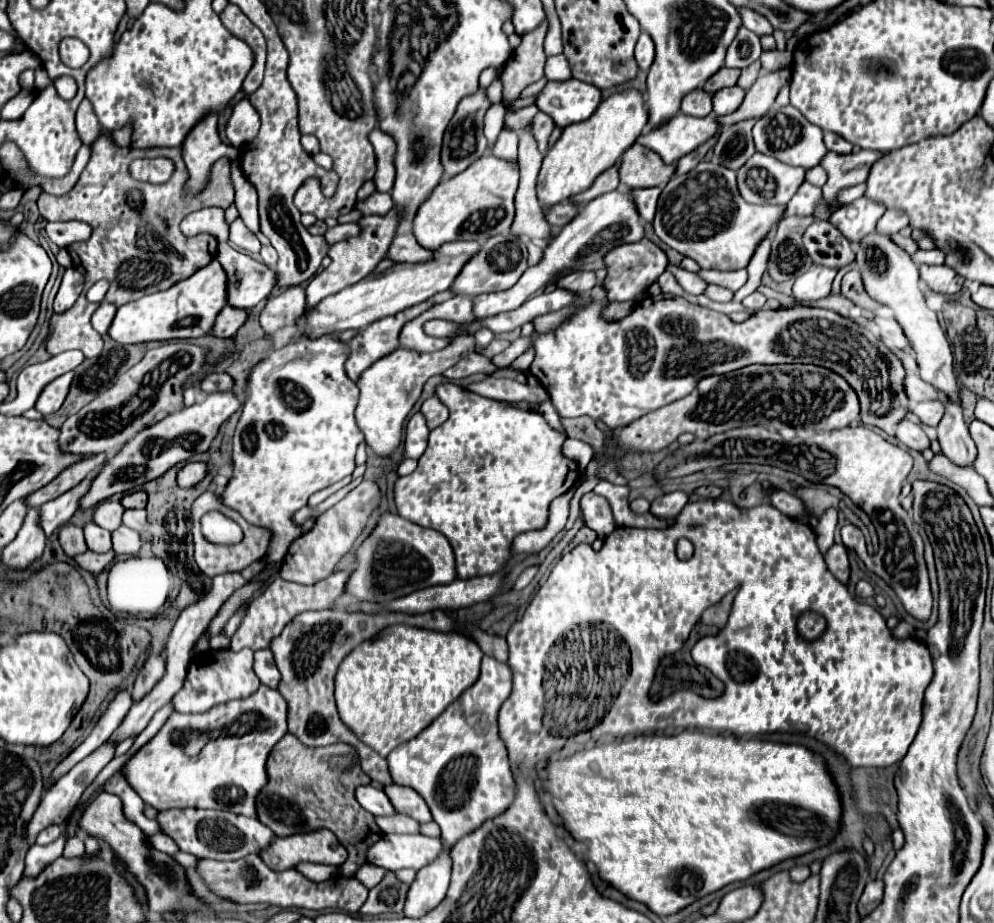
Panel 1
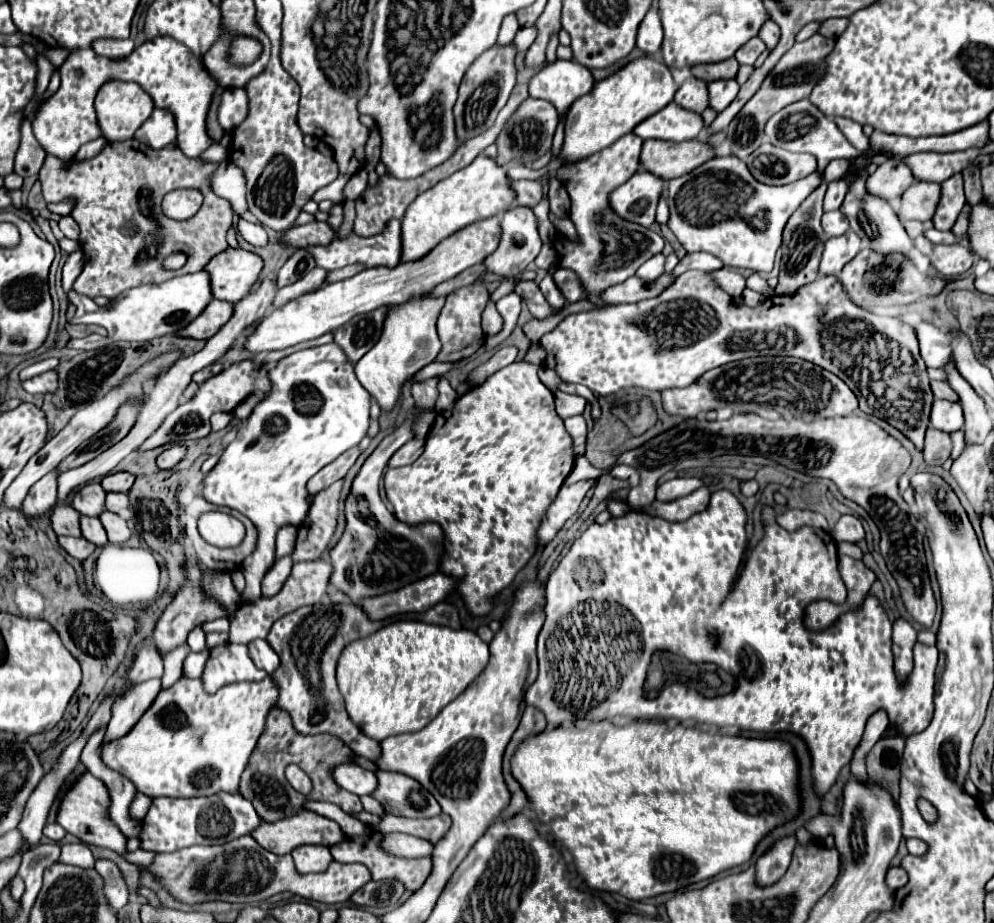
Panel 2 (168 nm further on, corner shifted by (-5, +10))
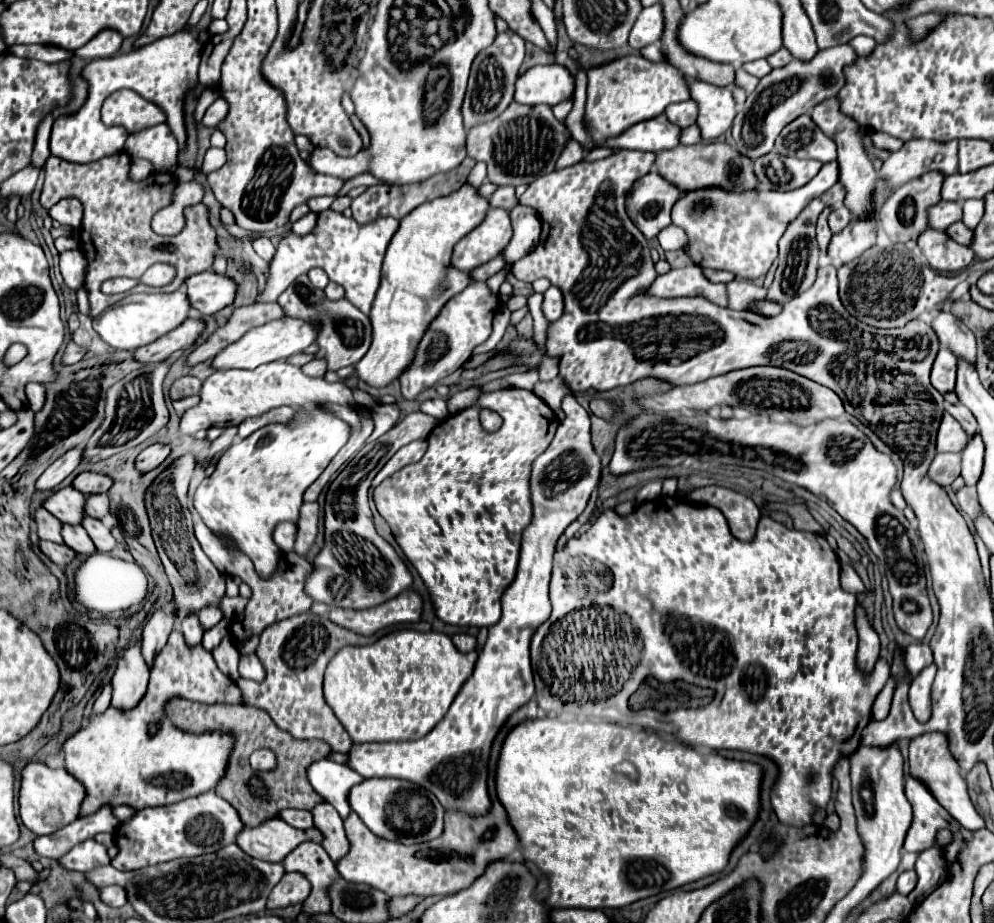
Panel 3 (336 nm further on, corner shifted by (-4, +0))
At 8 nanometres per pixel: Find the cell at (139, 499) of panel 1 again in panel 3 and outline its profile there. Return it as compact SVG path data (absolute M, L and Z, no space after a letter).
M80 473L72 485L84 495L96 495L96 493L106 493L112 487L112 479L96 473Z

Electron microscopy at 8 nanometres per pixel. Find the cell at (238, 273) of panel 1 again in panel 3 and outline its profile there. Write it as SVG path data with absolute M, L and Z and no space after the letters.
M214 271L198 273L186 279L188 297L194 309L198 309L202 315L214 315L220 309L234 303L238 285L228 275L218 275Z

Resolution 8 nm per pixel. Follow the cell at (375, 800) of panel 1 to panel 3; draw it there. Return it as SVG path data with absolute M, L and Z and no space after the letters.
M322 759L308 767L310 785L320 793L342 817L342 821L352 813L348 803L348 793L354 785L362 783L364 777L346 765L338 765L330 759Z

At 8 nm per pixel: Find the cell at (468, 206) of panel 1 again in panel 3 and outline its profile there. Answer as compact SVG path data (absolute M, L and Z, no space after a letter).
M464 183L450 195L428 201L410 211L390 241L382 267L382 283L374 299L370 321L374 327L372 345L356 365L356 375L368 387L386 387L408 369L416 357L420 339L442 307L458 295L468 283L468 273L450 267L452 247L476 229L490 209L490 201L478 193L478 187Z

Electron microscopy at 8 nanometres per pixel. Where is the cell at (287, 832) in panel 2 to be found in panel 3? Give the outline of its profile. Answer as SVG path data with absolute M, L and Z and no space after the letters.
M278 817L268 819L262 827L244 827L236 839L238 847L250 857L278 863L304 841L322 843L322 833L318 829L296 829Z

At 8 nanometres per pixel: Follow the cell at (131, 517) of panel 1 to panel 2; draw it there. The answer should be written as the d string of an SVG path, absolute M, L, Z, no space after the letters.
M107 493L107 501L105 501L105 509L109 511L119 511L123 507L129 507L129 497L125 493Z

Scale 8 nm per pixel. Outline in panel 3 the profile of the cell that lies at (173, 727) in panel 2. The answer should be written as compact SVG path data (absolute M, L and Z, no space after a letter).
M172 631L166 647L158 653L158 659L154 659L146 699L142 699L142 703L134 711L120 713L108 707L104 715L92 715L90 727L78 731L62 745L62 753L66 757L66 769L74 777L78 777L86 787L86 803L82 803L80 817L94 813L106 801L112 803L114 807L126 803L138 811L146 807L178 803L178 801L214 791L216 785L226 777L230 755L236 743L234 733L222 731L222 729L204 731L204 733L188 733L188 731L178 729L166 715L166 703L170 699L187 699L208 705L242 705L244 703L240 687L218 671L212 659L212 653L202 649L202 645L188 647L184 643L184 635L180 631Z

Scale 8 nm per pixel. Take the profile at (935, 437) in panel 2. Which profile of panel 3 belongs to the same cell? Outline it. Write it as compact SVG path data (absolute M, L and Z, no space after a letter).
M936 453L928 477L938 485L950 485L960 475L960 453Z

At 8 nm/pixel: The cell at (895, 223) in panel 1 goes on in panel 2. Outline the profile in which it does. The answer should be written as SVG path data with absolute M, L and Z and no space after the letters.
M913 183L901 197L899 219L917 219L917 221L931 221L935 215L935 205L939 205L939 183Z

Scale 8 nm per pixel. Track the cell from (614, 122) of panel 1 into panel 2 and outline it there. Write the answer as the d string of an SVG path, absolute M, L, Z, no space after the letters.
M651 57L629 61L617 73L597 81L587 97L581 97L575 101L575 105L571 105L565 121L565 143L559 157L573 163L609 147L625 133L631 133L635 125L639 125L651 113L657 113L671 103L677 89L679 85L673 81L671 69L665 63L657 63Z

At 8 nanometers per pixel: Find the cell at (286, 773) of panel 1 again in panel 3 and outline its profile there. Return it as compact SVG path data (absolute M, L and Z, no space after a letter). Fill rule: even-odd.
M174 699L170 707L166 709L170 719L178 727L190 733L198 731L208 731L208 729L218 729L226 727L228 731L234 731L238 735L238 743L234 745L234 755L230 757L230 771L222 785L216 787L216 793L222 795L230 805L236 807L240 813L240 819L246 827L258 827L268 819L274 819L280 815L280 811L292 807L292 809L314 809L314 805L322 803L324 799L310 787L308 781L308 767L316 759L324 759L332 753L328 743L322 741L296 741L286 735L286 731L278 729L276 723L270 719L270 715L262 709L248 707L248 705L238 705L238 707L218 707L218 705L204 705L204 703L194 703L194 701L184 701L184 699ZM268 747L276 753L278 759L278 769L272 773L254 773L248 765L248 755L254 749Z

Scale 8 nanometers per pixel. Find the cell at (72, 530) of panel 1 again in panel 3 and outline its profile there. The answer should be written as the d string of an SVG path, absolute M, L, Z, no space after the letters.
M40 507L36 511L36 525L38 525L40 539L54 541L54 543L64 543L62 533L60 533L62 531L62 523L52 513L48 513L44 507Z

